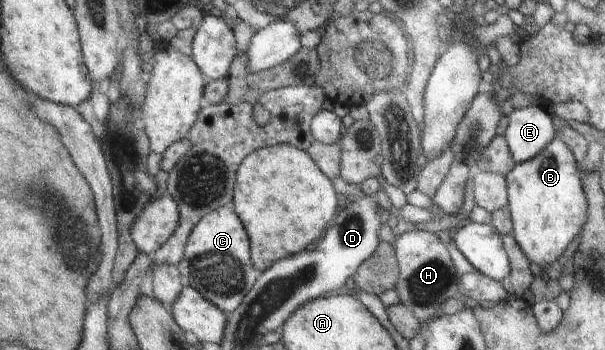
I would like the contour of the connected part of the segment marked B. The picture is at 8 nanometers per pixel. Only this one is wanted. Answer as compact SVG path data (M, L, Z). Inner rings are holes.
M556 136L555 140L534 159L526 163L518 163L508 172L507 176L507 204L510 209L513 229L511 235L516 239L520 250L539 267L550 267L562 256L562 252L581 236L586 222L586 190L582 190L583 180L580 180L578 166L572 151Z

